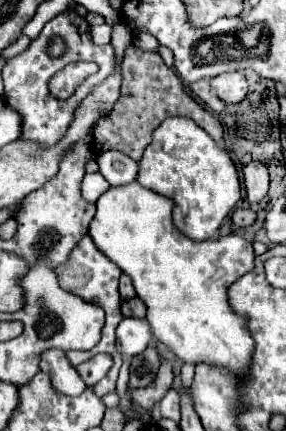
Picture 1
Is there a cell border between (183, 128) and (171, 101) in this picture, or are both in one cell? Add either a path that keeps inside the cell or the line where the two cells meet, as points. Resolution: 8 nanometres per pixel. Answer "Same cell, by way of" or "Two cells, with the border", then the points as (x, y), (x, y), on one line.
Two cells, with the border (137, 162), (142, 160), (146, 147), (151, 143), (153, 132), (168, 117), (180, 116), (192, 119), (217, 144), (222, 145)

